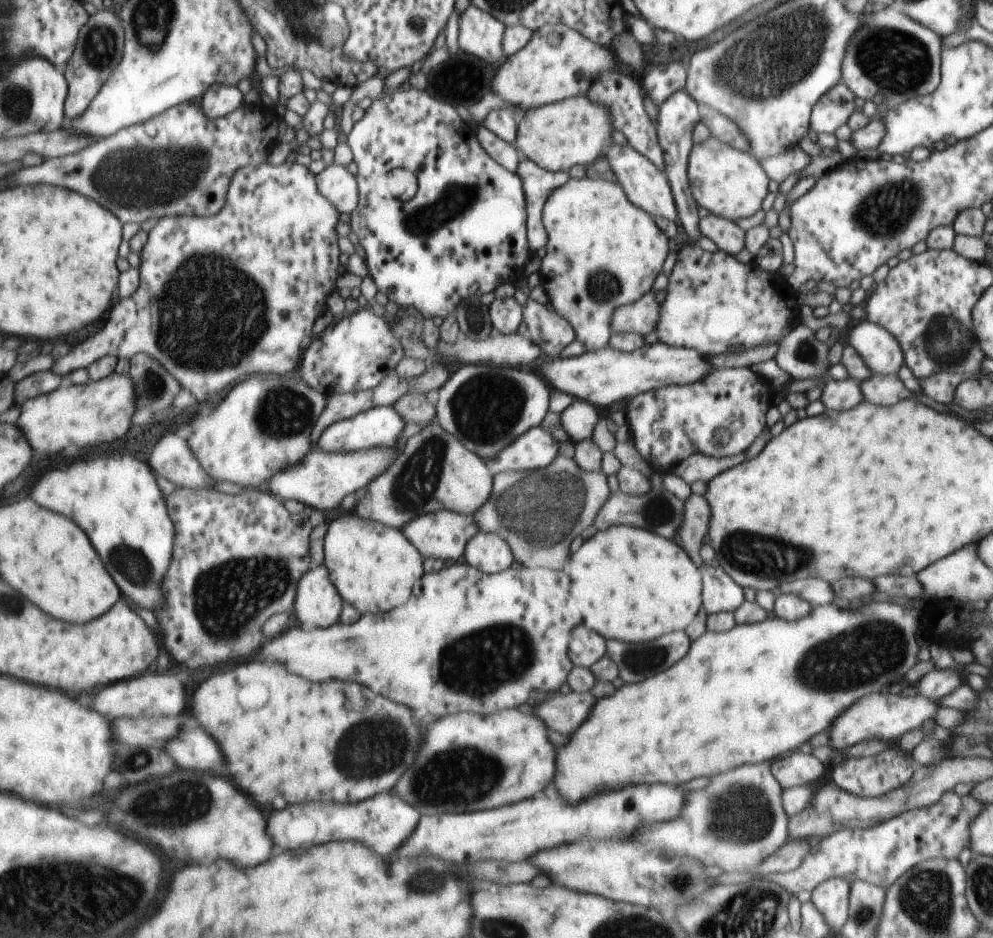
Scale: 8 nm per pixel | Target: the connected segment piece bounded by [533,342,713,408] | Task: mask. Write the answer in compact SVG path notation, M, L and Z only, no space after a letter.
M662 342L641 346L631 352L603 347L591 352L582 352L572 358L555 358L541 362L533 368L547 382L549 389L569 394L574 399L591 403L594 407L609 406L613 402L626 401L649 390L666 386L689 386L701 382L711 374L711 364L697 350L685 347L665 346Z

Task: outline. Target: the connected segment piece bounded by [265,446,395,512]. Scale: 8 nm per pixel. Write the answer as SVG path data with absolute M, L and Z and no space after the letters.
M377 446L375 449L361 449L355 452L323 452L319 448L313 448L299 464L285 472L275 474L265 489L277 497L283 497L284 500L297 500L321 512L331 512L341 506L345 496L354 494L355 490L369 485L374 478L385 473L394 464L395 450L393 449L393 446L391 448Z

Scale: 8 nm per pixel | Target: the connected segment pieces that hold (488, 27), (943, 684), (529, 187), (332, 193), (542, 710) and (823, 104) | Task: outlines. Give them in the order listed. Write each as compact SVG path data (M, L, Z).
M467 4L458 15L457 44L460 50L485 64L499 62L504 35L503 23L476 6Z
M953 668L932 670L927 672L911 687L916 689L917 696L923 696L927 700L937 700L951 694L957 686L964 683L962 676Z
M530 159L517 164L515 174L522 179L526 238L531 250L539 250L549 239L545 234L545 223L542 221L542 210L549 196L569 180L568 171L551 172L545 170Z
M333 162L318 174L318 185L327 200L339 209L339 214L347 218L355 212L358 204L358 181L345 166Z
M551 694L549 700L541 702L535 710L537 716L541 716L549 730L555 730L559 734L571 734L575 732L581 722L591 712L591 706L595 704L595 698L591 694Z
M837 82L811 106L809 128L816 133L833 135L839 126L846 124L855 108L853 93L842 82Z

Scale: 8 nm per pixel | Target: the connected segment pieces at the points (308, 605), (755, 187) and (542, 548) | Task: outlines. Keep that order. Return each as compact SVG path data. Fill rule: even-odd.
M323 564L312 567L302 578L295 604L293 612L303 626L322 629L339 622L345 600Z
M711 136L699 144L692 144L687 156L686 177L697 207L733 221L751 216L761 208L769 184L763 169L748 152L739 152Z
M559 455L553 464L545 469L503 471L493 473L493 489L487 501L483 502L471 516L475 519L478 530L495 533L506 541L521 566L552 571L567 570L571 552L591 534L591 526L597 520L597 514L611 496L611 478L599 471L583 471L574 459Z

